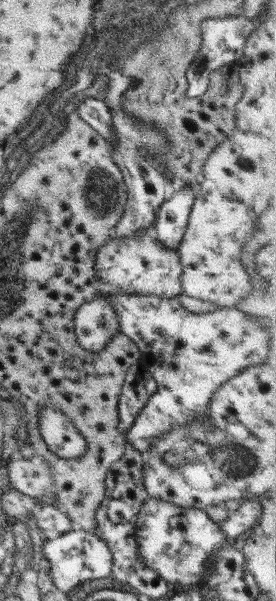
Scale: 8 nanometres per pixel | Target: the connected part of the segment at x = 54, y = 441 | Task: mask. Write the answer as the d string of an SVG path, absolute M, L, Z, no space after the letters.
M45 403L39 411L41 436L51 451L65 460L85 454L87 441L65 411L55 409L51 403Z

